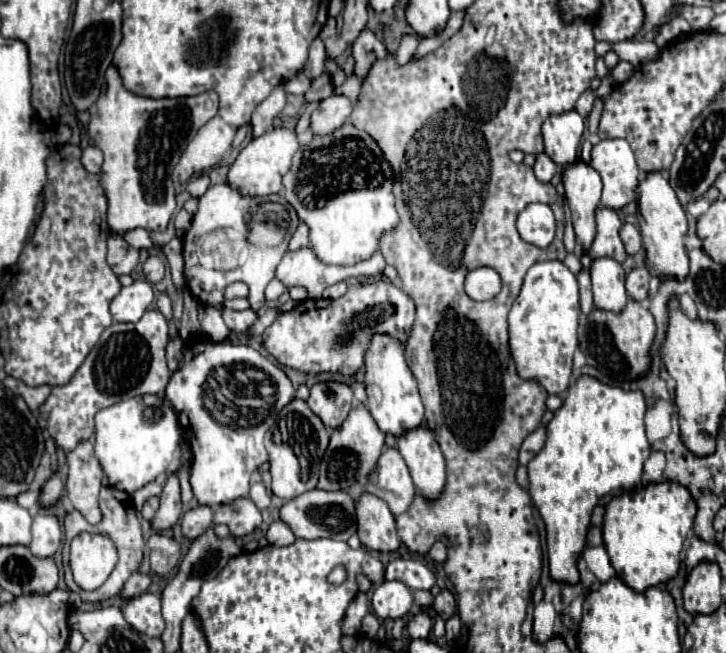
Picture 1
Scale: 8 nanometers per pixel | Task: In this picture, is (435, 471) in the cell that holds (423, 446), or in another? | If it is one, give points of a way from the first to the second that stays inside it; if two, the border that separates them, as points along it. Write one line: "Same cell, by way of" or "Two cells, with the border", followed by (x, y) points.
Same cell, by way of (428, 458)

